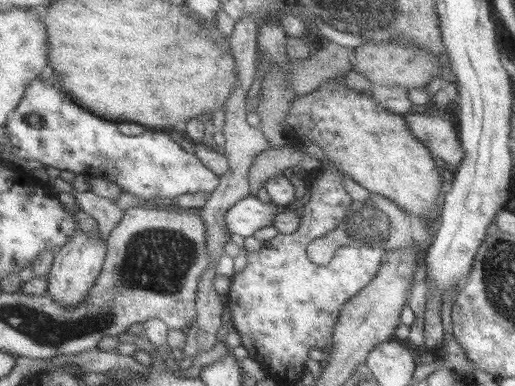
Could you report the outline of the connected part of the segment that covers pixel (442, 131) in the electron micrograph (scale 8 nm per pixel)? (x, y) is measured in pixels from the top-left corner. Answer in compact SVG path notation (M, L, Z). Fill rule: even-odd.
M409 112L403 116L411 133L430 149L433 157L443 159L448 168L458 168L464 151L451 120L418 112Z

